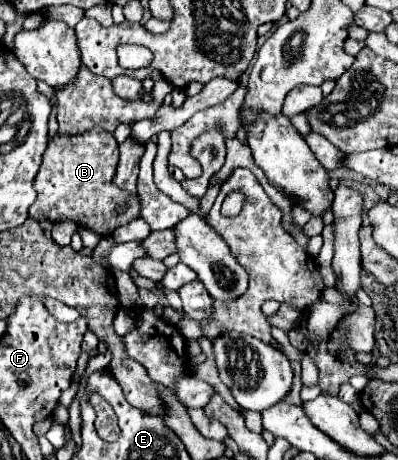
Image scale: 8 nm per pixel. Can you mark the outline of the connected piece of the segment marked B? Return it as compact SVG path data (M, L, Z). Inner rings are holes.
M90 130L80 136L52 136L48 140L40 172L34 180L38 198L28 208L30 218L50 222L74 220L78 226L90 228L100 236L110 236L118 226L140 218L138 196L132 198L132 194L116 188L112 182L118 166L118 154L118 142L114 134L108 134L106 130ZM120 202L128 202L128 208L122 216L116 214L116 206Z

